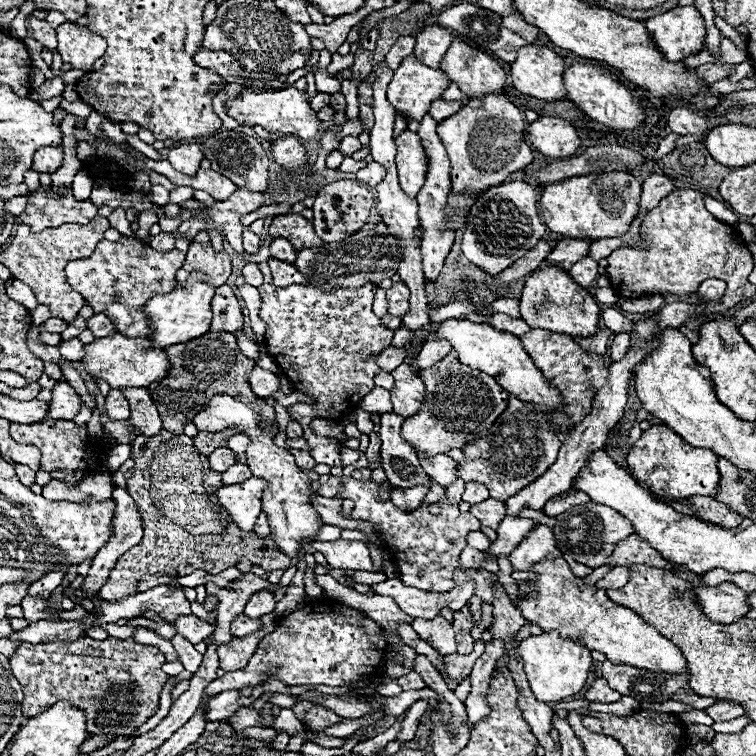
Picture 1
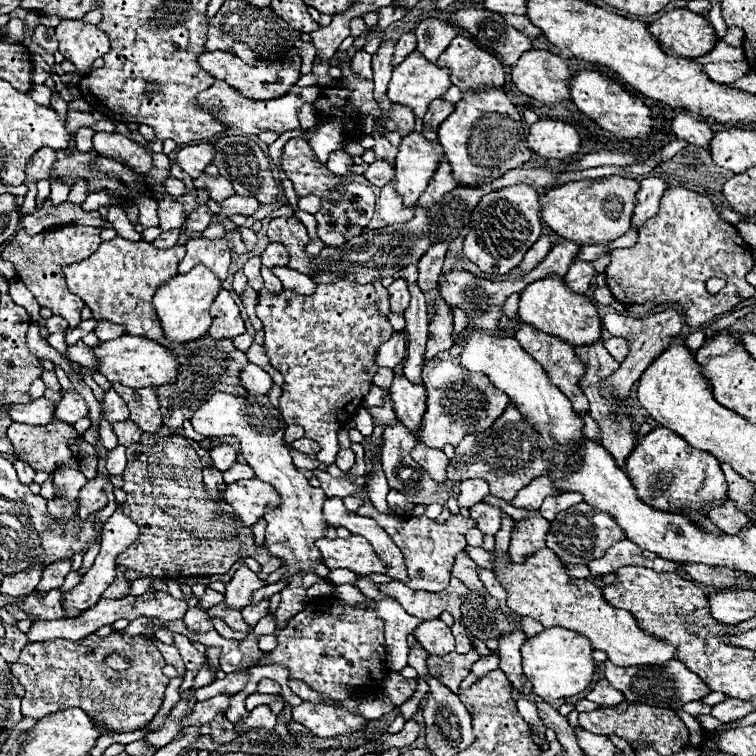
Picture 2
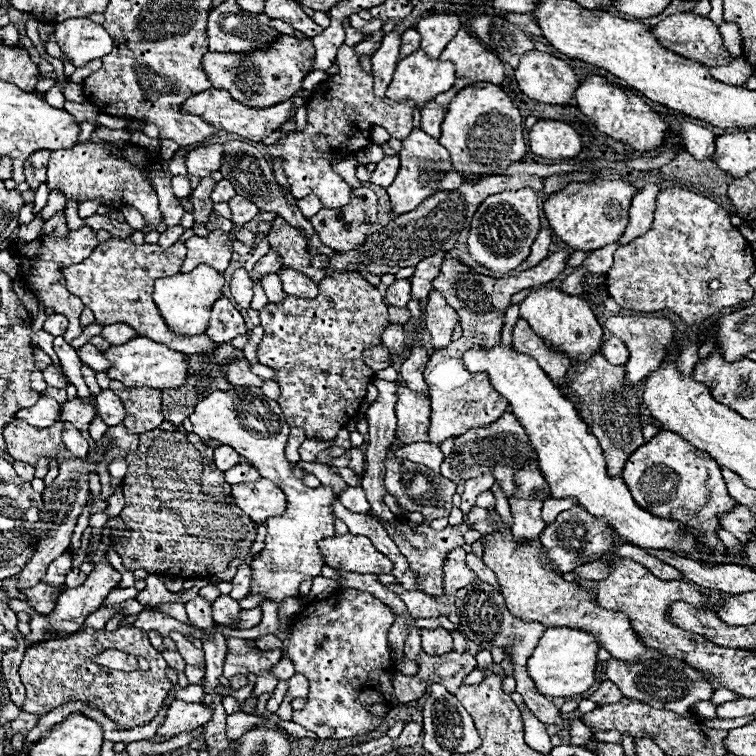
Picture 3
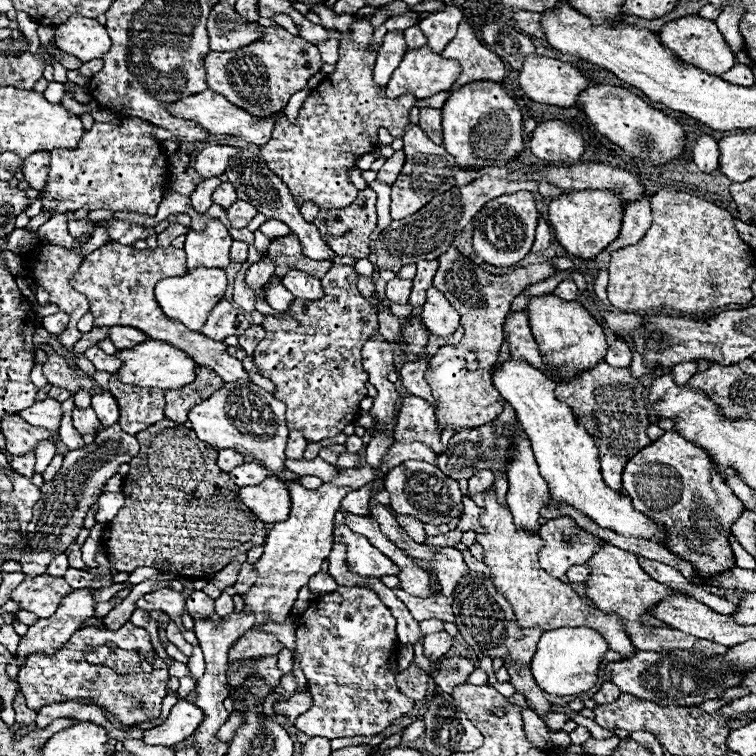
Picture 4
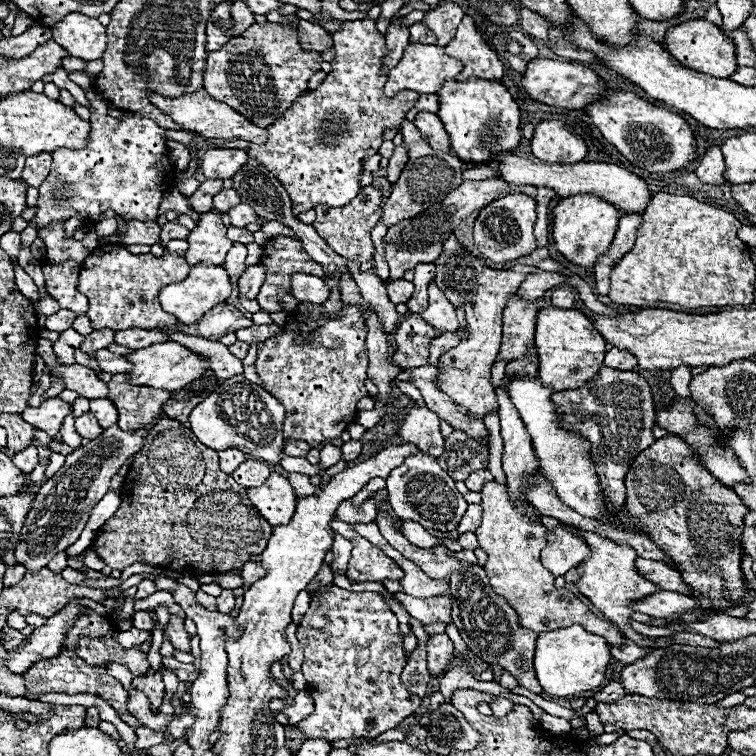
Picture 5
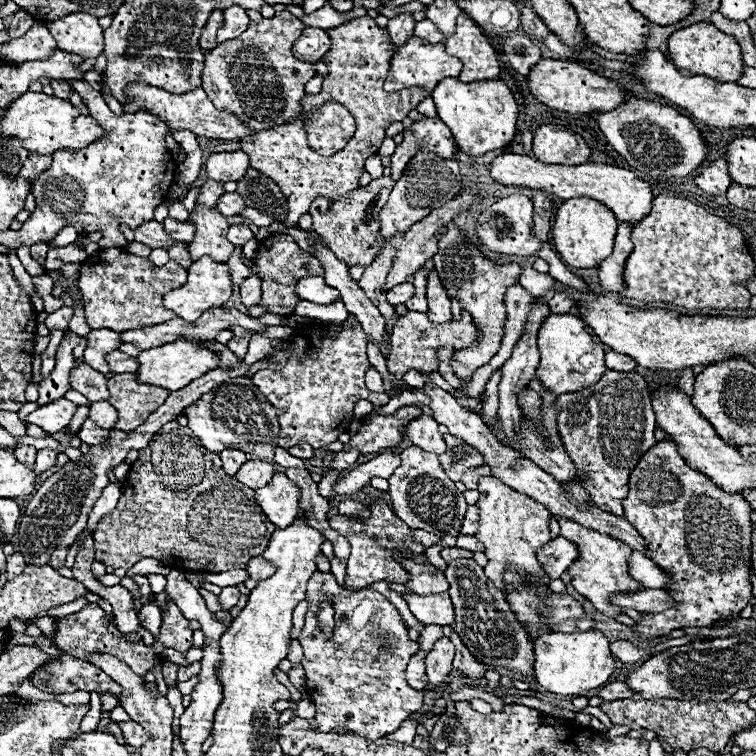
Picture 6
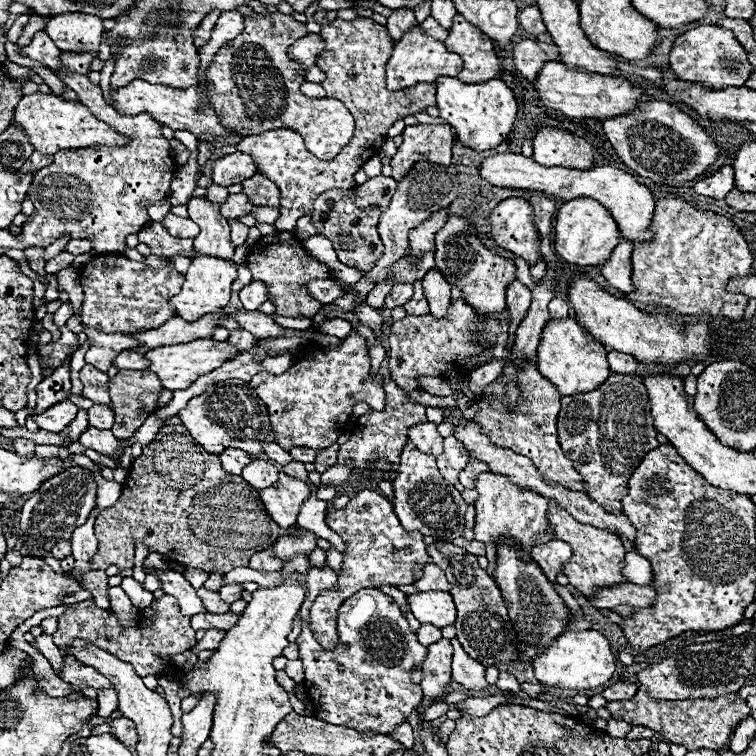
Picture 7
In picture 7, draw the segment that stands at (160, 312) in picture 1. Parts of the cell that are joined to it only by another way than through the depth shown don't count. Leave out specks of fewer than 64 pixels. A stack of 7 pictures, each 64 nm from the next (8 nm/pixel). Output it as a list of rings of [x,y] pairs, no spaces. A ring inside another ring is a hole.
[[[196,256],[186,272],[186,282],[184,282],[180,294],[172,296],[168,300],[168,304],[176,310],[176,314],[180,318],[184,318],[186,322],[194,322],[200,316],[204,316],[208,312],[216,312],[228,304],[234,278],[236,278],[236,264],[232,260],[220,260],[214,256]]]

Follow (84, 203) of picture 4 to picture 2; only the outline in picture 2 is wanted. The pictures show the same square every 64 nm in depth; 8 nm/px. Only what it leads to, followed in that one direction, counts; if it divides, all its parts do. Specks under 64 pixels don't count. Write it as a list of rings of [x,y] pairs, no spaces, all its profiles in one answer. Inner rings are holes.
[[[60,150],[60,152],[58,152],[58,162],[56,162],[56,166],[52,168],[50,180],[52,180],[52,178],[62,178],[62,180],[66,180],[70,186],[72,186],[76,180],[84,178],[84,180],[88,182],[88,190],[90,190],[90,192],[98,192],[100,188],[104,188],[106,192],[112,192],[112,194],[116,194],[116,196],[132,198],[132,200],[140,206],[140,226],[142,226],[142,228],[152,228],[152,226],[158,226],[158,224],[160,224],[160,222],[158,222],[158,204],[152,200],[150,190],[148,190],[144,184],[138,182],[138,174],[136,174],[132,168],[128,168],[128,166],[124,166],[124,164],[118,164],[114,158],[104,158],[104,156],[100,156],[96,150],[92,150],[92,152],[88,152],[88,154],[82,154],[82,152],[78,152],[78,150],[72,152],[72,154],[68,154],[66,150]]]

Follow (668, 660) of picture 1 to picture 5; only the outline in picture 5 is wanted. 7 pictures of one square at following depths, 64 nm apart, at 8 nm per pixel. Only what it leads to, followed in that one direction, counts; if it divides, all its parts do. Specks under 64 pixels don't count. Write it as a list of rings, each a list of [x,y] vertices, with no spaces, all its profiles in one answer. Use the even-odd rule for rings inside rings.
[[[498,482],[484,484],[480,494],[482,524],[476,532],[476,538],[488,554],[484,570],[494,592],[504,596],[506,602],[516,610],[520,624],[534,632],[550,632],[552,628],[568,628],[572,624],[580,624],[588,628],[588,632],[596,632],[604,636],[608,644],[620,648],[624,644],[624,636],[610,622],[604,622],[594,612],[590,612],[588,606],[584,606],[570,590],[556,588],[554,576],[540,564],[540,552],[546,546],[546,528],[540,524],[540,512],[530,518],[522,510],[516,510],[508,498],[506,486],[500,486]]]

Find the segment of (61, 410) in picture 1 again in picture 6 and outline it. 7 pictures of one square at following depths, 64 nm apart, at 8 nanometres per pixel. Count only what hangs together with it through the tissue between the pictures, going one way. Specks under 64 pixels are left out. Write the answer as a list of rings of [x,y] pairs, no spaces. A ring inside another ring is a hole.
[[[86,418],[78,430],[78,436],[86,444],[104,444],[104,440],[108,438],[108,432],[104,432],[104,428],[98,428],[92,422],[92,418]]]

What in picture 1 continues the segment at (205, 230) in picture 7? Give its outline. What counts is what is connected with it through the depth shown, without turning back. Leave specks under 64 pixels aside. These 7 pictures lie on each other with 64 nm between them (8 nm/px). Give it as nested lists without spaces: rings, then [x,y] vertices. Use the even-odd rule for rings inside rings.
[[[192,242],[190,244],[190,250],[186,254],[186,262],[184,266],[178,270],[178,284],[184,286],[188,276],[192,272],[204,272],[208,278],[206,278],[206,284],[210,286],[222,286],[230,274],[232,274],[232,266],[230,266],[230,256],[228,254],[216,254],[212,246],[202,246],[198,242]]]

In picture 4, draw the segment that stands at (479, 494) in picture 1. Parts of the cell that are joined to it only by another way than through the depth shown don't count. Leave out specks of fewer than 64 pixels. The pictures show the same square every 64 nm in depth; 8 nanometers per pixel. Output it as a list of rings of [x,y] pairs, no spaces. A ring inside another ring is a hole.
[[[480,470],[468,480],[468,496],[474,496],[478,492],[484,492],[494,484],[494,474],[490,470]]]

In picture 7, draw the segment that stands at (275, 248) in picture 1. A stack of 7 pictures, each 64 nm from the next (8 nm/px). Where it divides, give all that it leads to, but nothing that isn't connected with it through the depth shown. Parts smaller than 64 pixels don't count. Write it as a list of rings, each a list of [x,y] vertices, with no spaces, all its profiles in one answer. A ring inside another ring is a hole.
[[[252,280],[248,286],[240,290],[240,302],[246,310],[256,310],[260,304],[266,302],[266,286],[260,280]]]

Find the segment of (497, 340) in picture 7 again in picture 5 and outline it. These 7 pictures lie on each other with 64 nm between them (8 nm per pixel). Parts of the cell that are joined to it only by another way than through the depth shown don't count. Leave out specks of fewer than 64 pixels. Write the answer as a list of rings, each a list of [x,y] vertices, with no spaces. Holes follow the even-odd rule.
[[[410,312],[396,328],[396,354],[392,364],[398,368],[416,368],[420,364],[428,364],[428,344],[436,336],[440,336],[440,332],[432,330],[420,314]]]

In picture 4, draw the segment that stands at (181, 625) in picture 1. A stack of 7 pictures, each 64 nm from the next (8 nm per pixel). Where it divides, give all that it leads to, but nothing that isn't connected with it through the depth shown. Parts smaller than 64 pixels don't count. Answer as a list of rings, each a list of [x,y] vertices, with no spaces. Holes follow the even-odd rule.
[[[192,592],[190,598],[186,600],[186,610],[190,614],[200,614],[200,616],[208,618],[214,612],[212,604],[214,604],[214,600],[210,596],[206,596],[204,592]]]

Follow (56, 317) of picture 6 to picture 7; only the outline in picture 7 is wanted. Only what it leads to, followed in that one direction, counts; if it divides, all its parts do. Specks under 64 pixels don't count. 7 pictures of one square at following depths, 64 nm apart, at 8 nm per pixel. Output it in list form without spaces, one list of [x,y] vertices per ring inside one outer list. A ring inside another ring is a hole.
[[[66,302],[66,304],[62,304],[62,306],[54,312],[52,322],[54,322],[58,328],[62,328],[62,326],[66,326],[66,320],[68,320],[72,314],[74,314],[74,310],[72,310],[70,302]]]

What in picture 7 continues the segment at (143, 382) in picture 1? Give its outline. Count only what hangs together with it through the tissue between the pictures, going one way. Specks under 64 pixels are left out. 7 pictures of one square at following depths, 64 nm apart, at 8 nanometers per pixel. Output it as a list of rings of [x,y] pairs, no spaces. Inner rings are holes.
[[[202,338],[202,340],[192,340],[192,342],[182,342],[174,346],[160,346],[144,354],[144,358],[150,362],[146,372],[152,372],[158,376],[162,386],[166,390],[184,390],[188,388],[196,378],[220,368],[224,362],[228,362],[236,354],[236,348],[230,346],[228,342],[216,342],[212,338]]]

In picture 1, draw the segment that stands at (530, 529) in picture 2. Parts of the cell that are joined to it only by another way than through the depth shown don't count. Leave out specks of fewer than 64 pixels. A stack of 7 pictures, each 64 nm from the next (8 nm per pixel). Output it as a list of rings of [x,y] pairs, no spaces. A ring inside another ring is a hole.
[[[540,524],[540,528],[536,528],[536,532],[530,532],[516,546],[516,552],[512,552],[508,556],[508,560],[514,570],[530,570],[534,564],[542,562],[548,554],[562,556],[562,550],[558,548],[554,532],[546,524]]]

